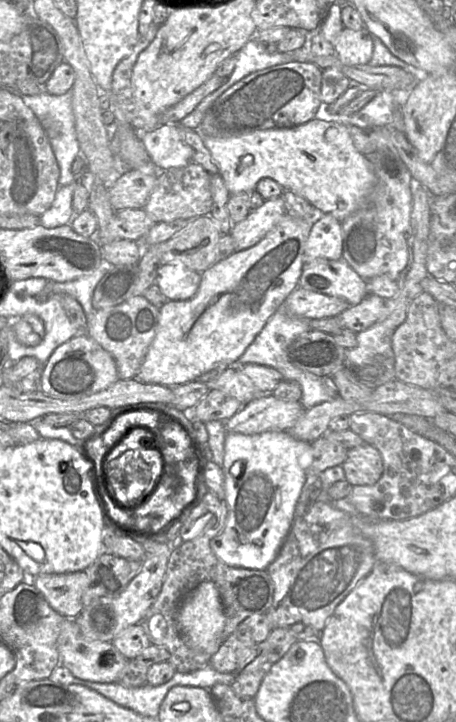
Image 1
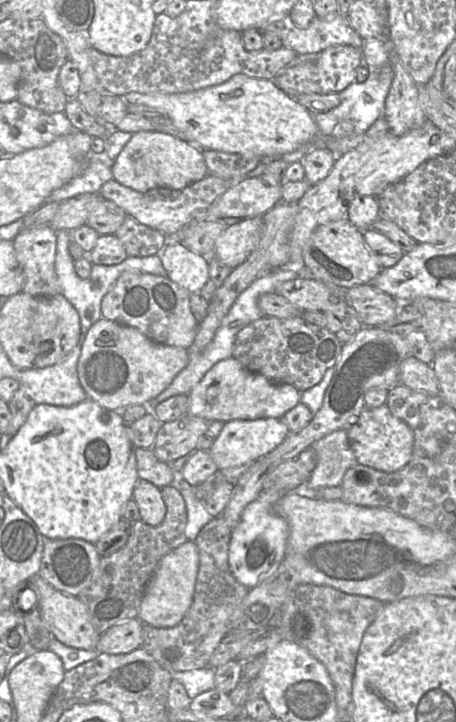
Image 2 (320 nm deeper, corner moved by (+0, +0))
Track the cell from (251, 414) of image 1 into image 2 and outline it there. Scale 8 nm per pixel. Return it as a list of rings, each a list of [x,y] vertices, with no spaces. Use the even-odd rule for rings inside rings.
[[[283,417],[229,421],[214,439],[209,454],[219,470],[251,464],[274,450],[289,433]]]

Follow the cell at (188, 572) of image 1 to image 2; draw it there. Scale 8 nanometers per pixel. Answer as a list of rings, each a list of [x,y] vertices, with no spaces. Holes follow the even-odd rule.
[[[217,516],[200,530],[194,540],[199,555],[199,568],[193,602],[182,621],[170,628],[149,624],[143,626],[140,648],[170,672],[207,667],[215,649],[230,632],[230,621],[235,610],[249,593],[249,589],[234,578],[229,567],[228,550],[232,530],[222,516]]]

